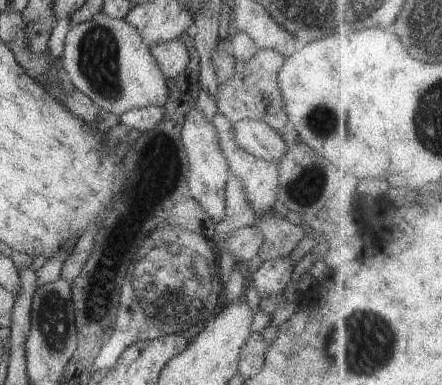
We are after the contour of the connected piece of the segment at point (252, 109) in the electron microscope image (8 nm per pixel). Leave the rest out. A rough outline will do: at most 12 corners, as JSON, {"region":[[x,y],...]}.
{"region":[[258,49],[217,86],[217,112],[232,123],[288,126],[277,72],[285,58]]}

